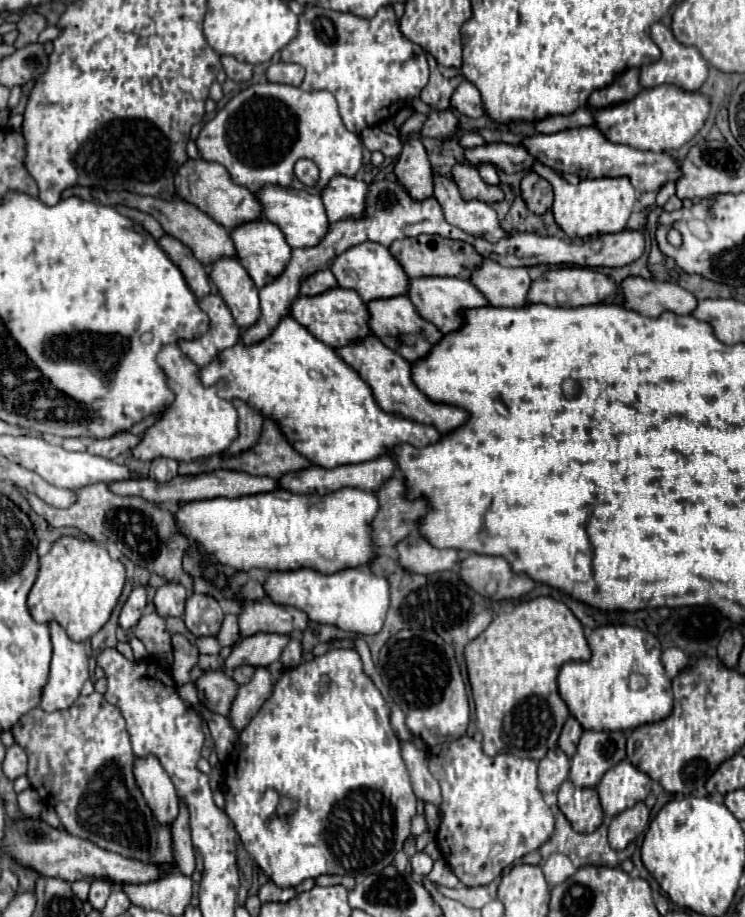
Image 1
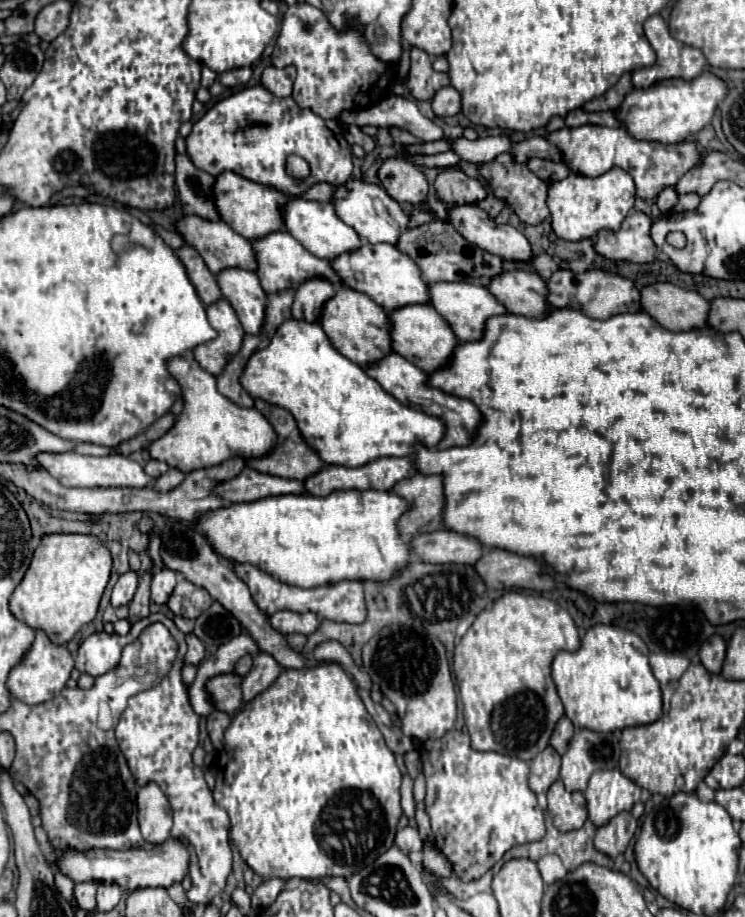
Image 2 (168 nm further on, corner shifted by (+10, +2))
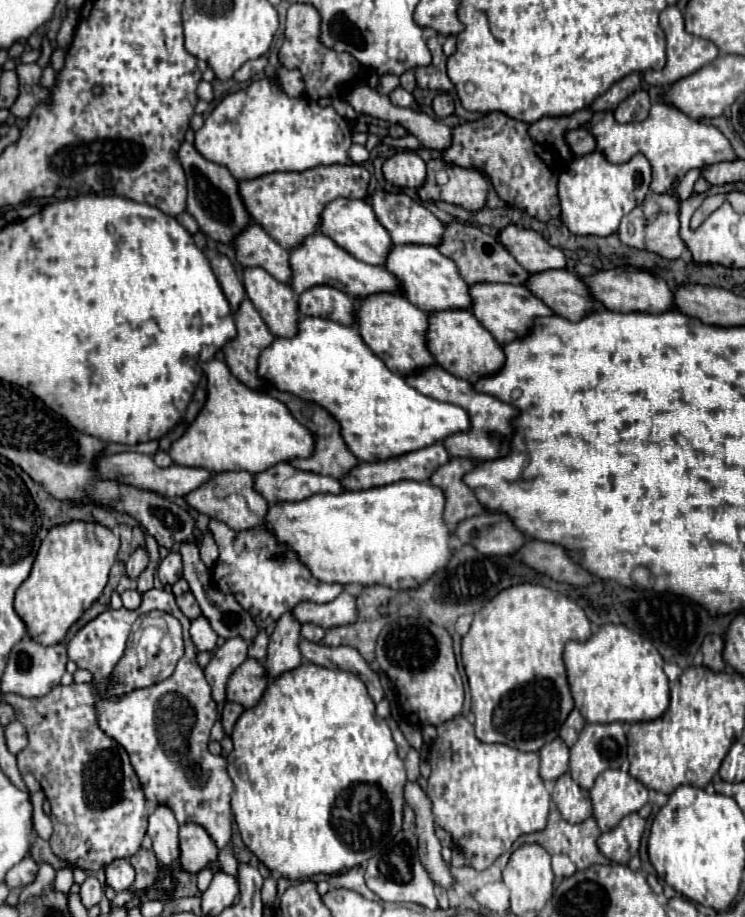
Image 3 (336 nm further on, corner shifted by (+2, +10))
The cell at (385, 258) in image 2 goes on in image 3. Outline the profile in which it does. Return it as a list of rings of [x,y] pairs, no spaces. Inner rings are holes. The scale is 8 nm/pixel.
[[[396,245],[386,259],[386,267],[398,277],[404,297],[416,303],[426,313],[448,309],[470,309],[470,285],[460,277],[456,263],[430,245]]]

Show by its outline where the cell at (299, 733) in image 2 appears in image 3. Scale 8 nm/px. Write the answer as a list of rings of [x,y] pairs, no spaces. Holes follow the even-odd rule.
[[[302,663],[302,667],[298,667],[296,671],[282,673],[280,677],[276,677],[270,683],[262,701],[256,707],[246,709],[240,715],[240,719],[236,721],[236,727],[232,731],[232,741],[234,741],[234,749],[226,757],[228,759],[228,775],[236,785],[236,791],[232,795],[232,813],[234,813],[234,819],[240,829],[244,845],[270,871],[278,871],[282,877],[286,877],[290,881],[300,879],[300,877],[312,877],[318,873],[328,873],[328,875],[342,873],[352,867],[358,867],[364,861],[368,861],[370,857],[374,857],[374,853],[382,851],[394,839],[394,835],[402,829],[402,805],[404,805],[404,783],[406,783],[404,763],[396,753],[396,745],[394,745],[386,719],[376,715],[376,707],[366,691],[366,685],[354,673],[340,671],[340,669],[326,669],[326,667],[320,667],[314,663]]]

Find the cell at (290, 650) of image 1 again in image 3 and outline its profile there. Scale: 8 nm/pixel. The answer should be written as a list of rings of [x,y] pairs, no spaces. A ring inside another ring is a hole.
[[[304,623],[302,625],[302,637],[306,639],[306,641],[314,641],[314,643],[318,643],[322,637],[324,637],[324,629],[320,627],[320,625],[314,625],[314,623]]]

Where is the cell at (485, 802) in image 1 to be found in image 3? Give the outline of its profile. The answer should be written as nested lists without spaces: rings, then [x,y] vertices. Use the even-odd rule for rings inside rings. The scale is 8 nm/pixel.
[[[458,715],[438,725],[438,739],[430,747],[428,763],[432,773],[426,793],[434,805],[436,825],[452,835],[470,867],[488,869],[520,835],[546,827],[550,793],[538,775],[538,753],[522,753],[500,743],[482,743],[476,739],[468,719]]]

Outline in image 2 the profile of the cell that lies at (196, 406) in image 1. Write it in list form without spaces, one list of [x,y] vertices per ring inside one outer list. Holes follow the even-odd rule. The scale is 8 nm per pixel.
[[[172,357],[168,361],[168,371],[182,389],[184,409],[176,417],[174,425],[160,439],[150,443],[148,453],[152,459],[164,461],[168,463],[168,467],[176,467],[184,473],[190,473],[200,467],[220,465],[236,453],[248,459],[262,457],[270,451],[276,441],[272,425],[256,409],[238,407],[224,395],[220,395],[216,389],[216,377],[204,371],[192,357]]]

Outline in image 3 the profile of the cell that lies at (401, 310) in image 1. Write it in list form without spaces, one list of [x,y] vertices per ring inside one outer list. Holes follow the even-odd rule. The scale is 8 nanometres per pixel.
[[[466,309],[466,311],[438,311],[430,315],[428,347],[434,353],[438,365],[456,377],[476,383],[482,377],[494,375],[504,365],[504,349],[492,337],[492,333]]]

